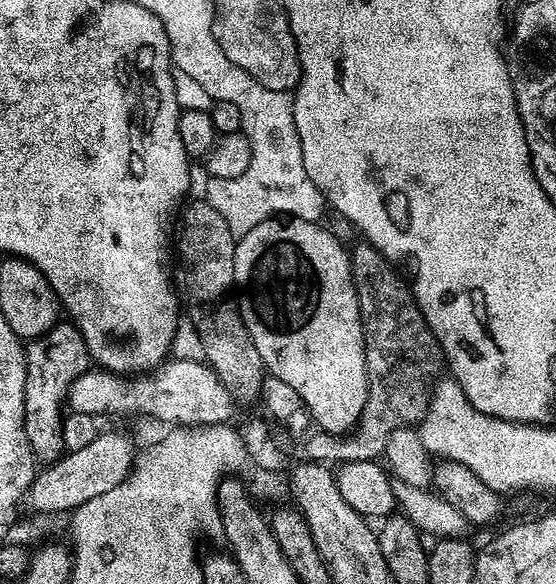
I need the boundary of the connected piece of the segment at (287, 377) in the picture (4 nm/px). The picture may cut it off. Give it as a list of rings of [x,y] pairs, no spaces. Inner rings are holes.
[[[273,218],[254,226],[245,236],[236,240],[236,253],[234,254],[234,278],[238,289],[238,301],[242,319],[245,320],[246,329],[250,332],[250,338],[261,354],[265,369],[271,375],[282,378],[294,389],[294,394],[298,394],[301,405],[310,415],[316,419],[315,427],[322,432],[331,435],[342,436],[351,433],[360,423],[360,415],[364,412],[364,407],[368,401],[370,391],[370,377],[366,370],[366,358],[364,357],[364,331],[360,321],[360,311],[358,310],[358,294],[354,290],[352,281],[352,262],[350,252],[347,247],[340,245],[340,240],[332,232],[327,232],[323,228],[323,223],[315,220],[298,220],[295,218]]]

